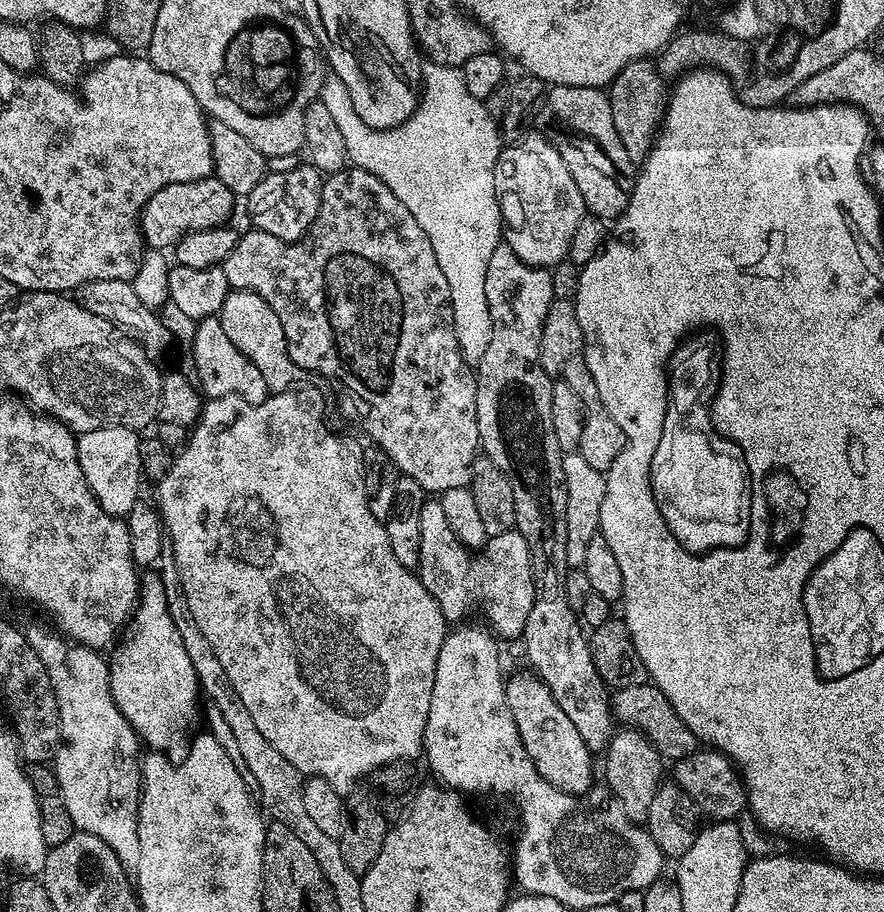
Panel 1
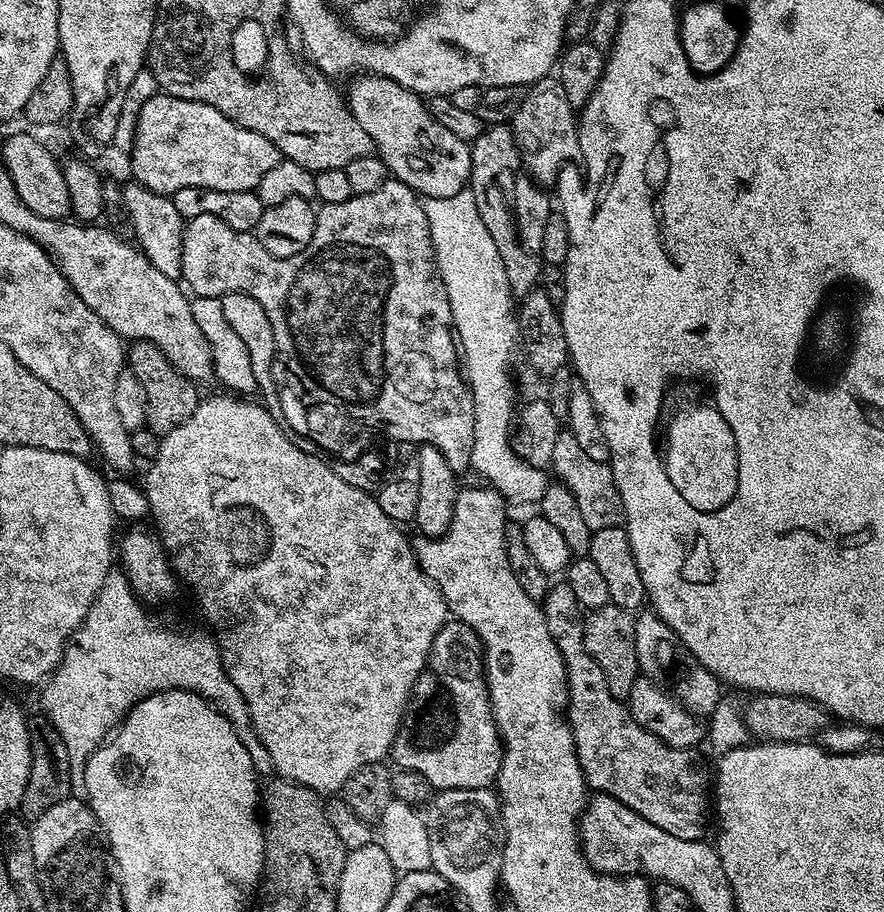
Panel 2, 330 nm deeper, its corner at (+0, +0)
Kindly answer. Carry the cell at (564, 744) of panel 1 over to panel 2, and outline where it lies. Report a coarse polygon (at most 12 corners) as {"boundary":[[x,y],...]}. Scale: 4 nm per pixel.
{"boundary":[[434,634],[390,756],[433,789],[495,785],[480,639]]}

